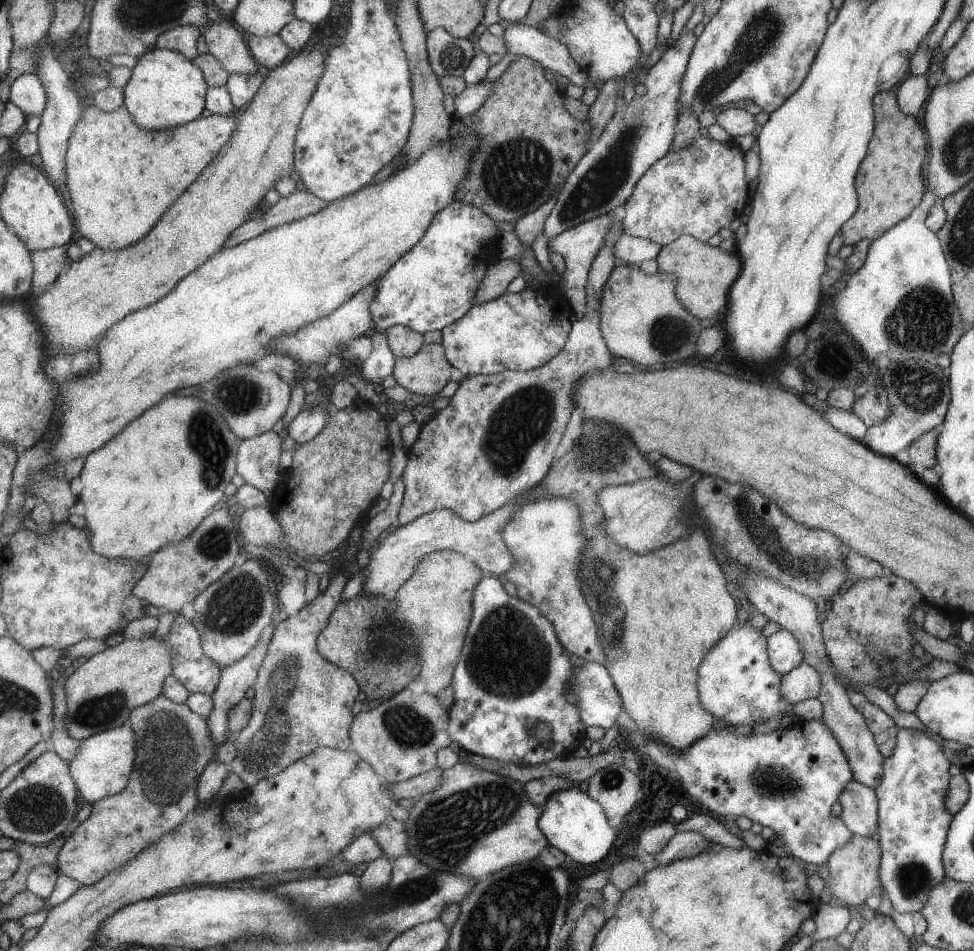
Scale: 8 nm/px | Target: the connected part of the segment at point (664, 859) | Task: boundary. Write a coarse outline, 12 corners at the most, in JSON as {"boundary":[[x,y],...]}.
{"boundary":[[676,832],[652,865],[692,857],[712,846],[699,833]]}

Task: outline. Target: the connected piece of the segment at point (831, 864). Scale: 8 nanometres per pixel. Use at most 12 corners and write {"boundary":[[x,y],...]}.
{"boundary":[[853,835],[826,865],[833,898],[856,907],[880,885],[875,836]]}

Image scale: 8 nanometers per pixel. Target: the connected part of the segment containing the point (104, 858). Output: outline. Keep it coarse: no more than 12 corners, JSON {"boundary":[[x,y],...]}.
{"boundary":[[133,709],[135,766],[92,804],[59,872],[99,882],[197,808],[206,720]]}

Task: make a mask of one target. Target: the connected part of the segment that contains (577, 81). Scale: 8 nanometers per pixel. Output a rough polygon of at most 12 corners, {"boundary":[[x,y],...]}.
{"boundary":[[513,22],[502,37],[506,52],[536,60],[570,84],[588,76],[566,46],[535,27]]}

